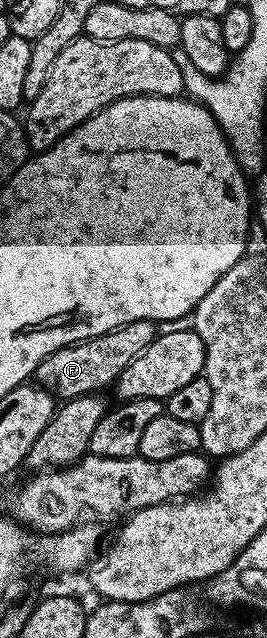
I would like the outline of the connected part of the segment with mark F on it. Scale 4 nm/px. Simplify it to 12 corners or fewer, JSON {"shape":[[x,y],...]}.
{"shape":[[137,320],[57,348],[34,381],[59,400],[106,391],[153,344]]}

